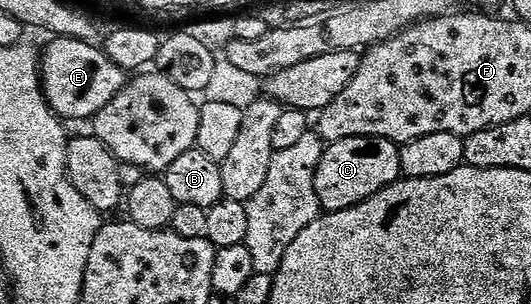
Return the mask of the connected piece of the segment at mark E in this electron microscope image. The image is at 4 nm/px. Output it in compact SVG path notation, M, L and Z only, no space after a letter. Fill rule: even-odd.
M54 37L46 53L41 54L42 94L55 115L70 121L92 119L126 85L127 70L120 68L97 44L89 45L76 39ZM70 120L70 121L69 121Z

